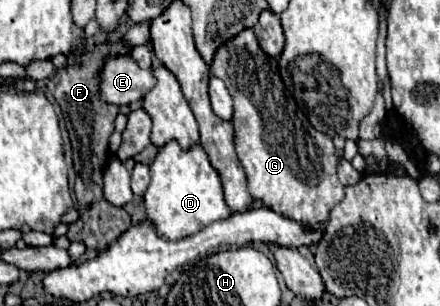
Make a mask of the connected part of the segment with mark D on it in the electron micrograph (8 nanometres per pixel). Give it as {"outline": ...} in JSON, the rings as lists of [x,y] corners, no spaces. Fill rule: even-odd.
{"outline":[[[176,141],[164,145],[150,165],[150,187],[144,193],[146,219],[156,227],[162,239],[178,241],[196,231],[204,229],[208,223],[230,217],[230,209],[224,203],[222,185],[216,169],[208,163],[208,157],[200,145],[182,151]]]}

